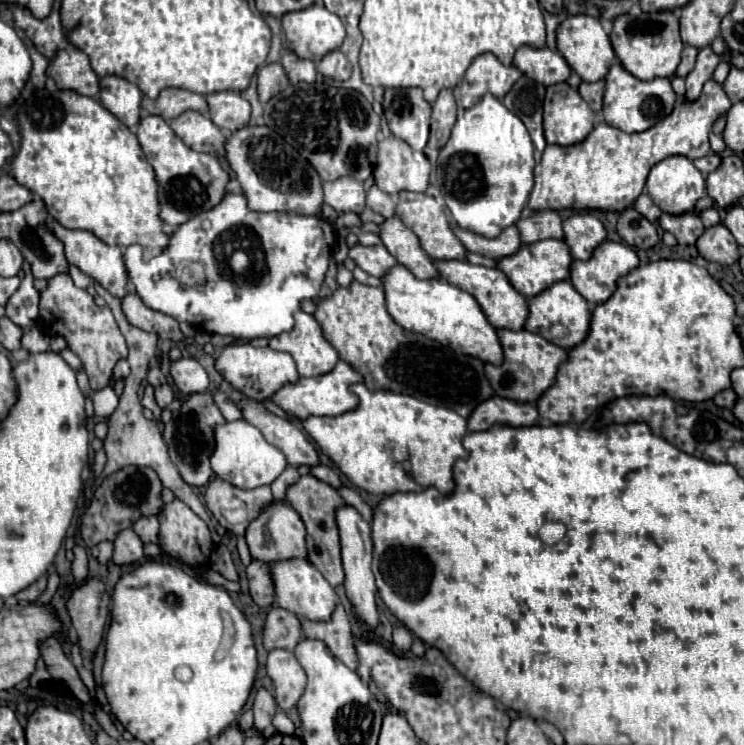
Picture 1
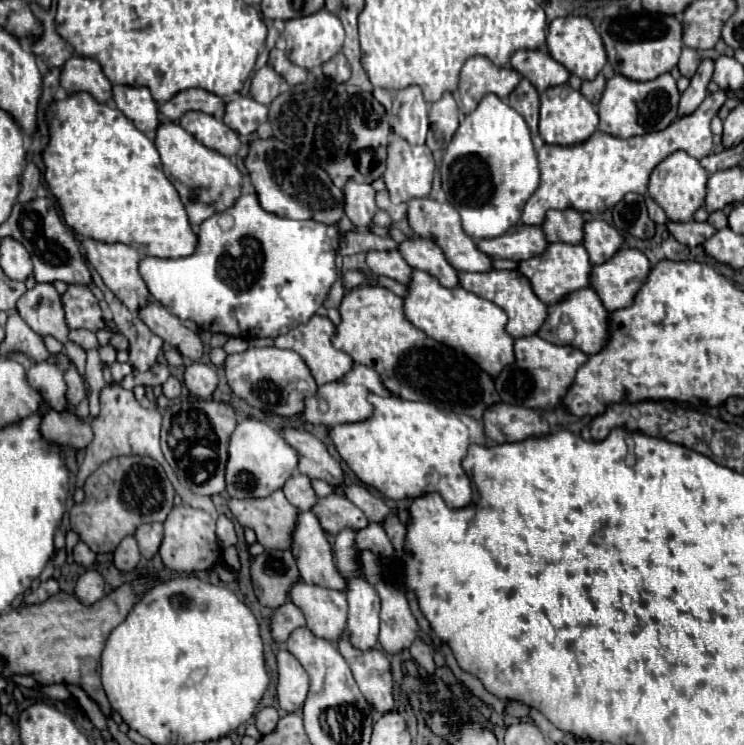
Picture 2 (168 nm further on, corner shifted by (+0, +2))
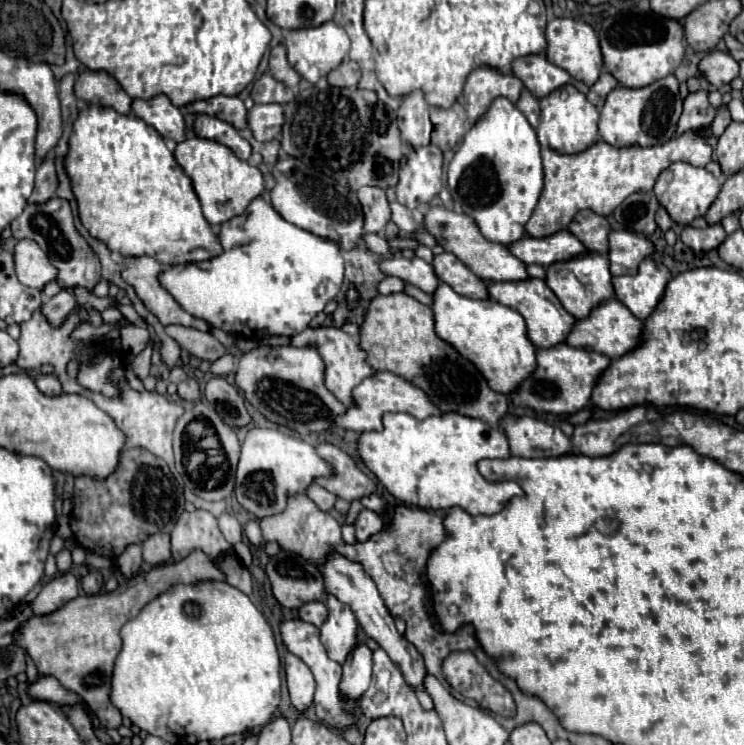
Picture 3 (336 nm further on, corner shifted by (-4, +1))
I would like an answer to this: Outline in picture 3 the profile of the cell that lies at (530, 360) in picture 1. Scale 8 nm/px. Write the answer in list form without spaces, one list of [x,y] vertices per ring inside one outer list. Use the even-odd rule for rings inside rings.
[[[565,343],[549,349],[537,349],[537,369],[521,383],[521,387],[511,393],[515,405],[531,407],[535,411],[555,413],[555,415],[573,415],[581,411],[593,393],[601,373],[609,367],[611,359],[587,349],[575,349]]]

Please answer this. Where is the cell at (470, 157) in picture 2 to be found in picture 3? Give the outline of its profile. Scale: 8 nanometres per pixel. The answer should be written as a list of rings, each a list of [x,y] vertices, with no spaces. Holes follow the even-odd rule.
[[[497,97],[489,111],[463,137],[463,143],[449,163],[449,189],[461,211],[477,221],[481,233],[489,241],[511,245],[525,235],[525,223],[531,217],[543,189],[543,167],[537,133],[529,125],[527,117],[509,99]]]

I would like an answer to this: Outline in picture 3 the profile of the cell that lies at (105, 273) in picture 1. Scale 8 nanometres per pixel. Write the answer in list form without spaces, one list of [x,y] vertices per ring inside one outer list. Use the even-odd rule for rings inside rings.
[[[127,257],[127,269],[123,271],[123,279],[135,287],[141,301],[149,307],[149,311],[163,325],[185,325],[195,327],[199,331],[211,331],[211,325],[203,319],[197,319],[183,311],[179,303],[161,287],[159,273],[161,263],[153,257]]]

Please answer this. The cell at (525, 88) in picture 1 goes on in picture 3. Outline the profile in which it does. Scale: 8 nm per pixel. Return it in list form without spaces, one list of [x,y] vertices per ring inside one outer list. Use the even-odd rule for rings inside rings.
[[[527,89],[521,91],[521,99],[517,101],[517,107],[523,111],[523,115],[527,117],[527,121],[531,123],[531,127],[539,125],[539,99],[533,97]]]

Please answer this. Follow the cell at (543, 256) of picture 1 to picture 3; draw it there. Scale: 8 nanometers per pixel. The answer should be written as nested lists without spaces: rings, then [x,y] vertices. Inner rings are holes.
[[[587,253],[587,255],[579,255],[571,261],[563,261],[563,263],[553,263],[547,267],[547,277],[545,283],[553,289],[553,293],[559,297],[561,305],[577,319],[587,319],[591,309],[595,309],[597,305],[601,305],[603,301],[611,299],[615,295],[613,291],[613,283],[611,283],[613,275],[607,267],[607,259],[599,253]]]

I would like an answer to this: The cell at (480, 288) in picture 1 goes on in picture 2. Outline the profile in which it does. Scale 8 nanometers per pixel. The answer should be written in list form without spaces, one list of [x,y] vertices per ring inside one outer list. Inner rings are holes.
[[[489,270],[489,272],[475,272],[475,274],[473,272],[459,272],[459,284],[465,290],[469,290],[485,300],[491,300],[501,310],[505,310],[505,314],[509,318],[505,330],[513,338],[535,334],[547,316],[547,306],[535,296],[527,278],[517,270]]]

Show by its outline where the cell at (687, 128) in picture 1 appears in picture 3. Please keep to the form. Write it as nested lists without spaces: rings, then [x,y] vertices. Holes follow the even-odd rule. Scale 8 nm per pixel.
[[[683,133],[681,137],[671,139],[661,147],[653,145],[617,149],[599,139],[593,147],[575,155],[543,149],[541,157],[545,171],[545,187],[537,207],[533,209],[531,219],[525,223],[525,231],[531,237],[547,237],[555,231],[567,229],[571,219],[583,209],[591,209],[599,215],[611,215],[613,209],[623,199],[627,199],[627,195],[635,191],[651,191],[659,173],[671,163],[685,161],[695,167],[705,167],[711,161],[711,147],[697,133]]]

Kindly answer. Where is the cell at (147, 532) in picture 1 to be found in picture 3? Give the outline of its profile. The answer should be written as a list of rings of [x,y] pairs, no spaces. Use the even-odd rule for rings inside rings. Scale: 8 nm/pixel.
[[[159,533],[151,535],[143,543],[143,559],[149,565],[161,565],[171,561],[171,545],[169,545],[169,535]]]

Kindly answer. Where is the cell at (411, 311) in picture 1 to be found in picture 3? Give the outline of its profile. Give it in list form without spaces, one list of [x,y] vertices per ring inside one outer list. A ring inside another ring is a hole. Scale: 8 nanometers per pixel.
[[[441,283],[433,293],[433,313],[435,313],[435,333],[451,343],[465,359],[475,363],[487,385],[493,391],[509,395],[535,371],[535,345],[527,337],[525,319],[493,299],[479,301],[455,293],[447,283]]]

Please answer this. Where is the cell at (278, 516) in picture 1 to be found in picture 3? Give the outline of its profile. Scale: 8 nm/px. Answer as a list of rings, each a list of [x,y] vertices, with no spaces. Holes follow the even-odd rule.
[[[337,553],[329,555],[329,559],[325,561],[325,565],[319,565],[319,569],[323,571],[327,593],[333,593],[341,603],[345,603],[345,605],[351,607],[353,615],[359,621],[359,627],[363,627],[363,631],[367,631],[367,637],[375,639],[379,643],[379,647],[391,657],[391,661],[399,667],[399,671],[405,677],[405,683],[415,691],[419,703],[425,709],[433,709],[433,699],[427,695],[427,691],[423,687],[423,679],[427,677],[423,657],[419,655],[419,651],[415,649],[415,645],[409,643],[409,641],[405,641],[405,637],[397,631],[395,621],[393,621],[387,605],[383,603],[383,599],[381,599],[379,591],[377,591],[377,585],[373,583],[373,579],[363,571],[363,567],[359,563],[353,563],[353,561],[345,559],[343,555],[337,555]]]

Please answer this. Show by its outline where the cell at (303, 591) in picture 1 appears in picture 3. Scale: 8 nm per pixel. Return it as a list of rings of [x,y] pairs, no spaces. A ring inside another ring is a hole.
[[[327,595],[325,603],[329,607],[329,619],[321,625],[321,643],[325,645],[327,655],[343,665],[343,659],[351,653],[351,647],[359,643],[359,625],[353,611],[335,595]]]

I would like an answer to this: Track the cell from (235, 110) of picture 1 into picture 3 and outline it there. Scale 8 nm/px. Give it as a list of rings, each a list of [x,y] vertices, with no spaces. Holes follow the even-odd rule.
[[[279,103],[253,105],[249,111],[249,131],[257,141],[273,141],[277,135],[281,135],[283,121],[283,105]]]

